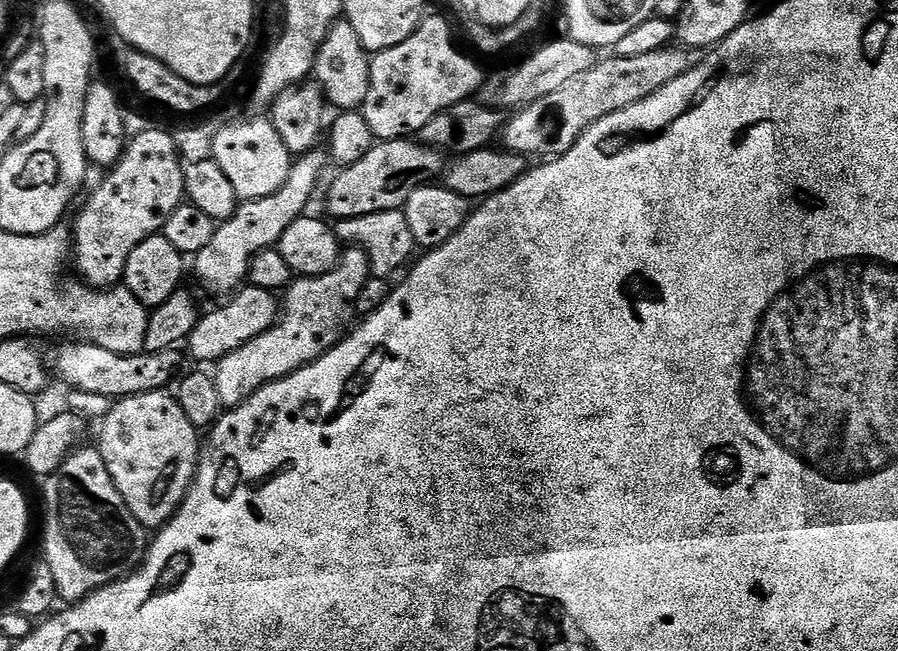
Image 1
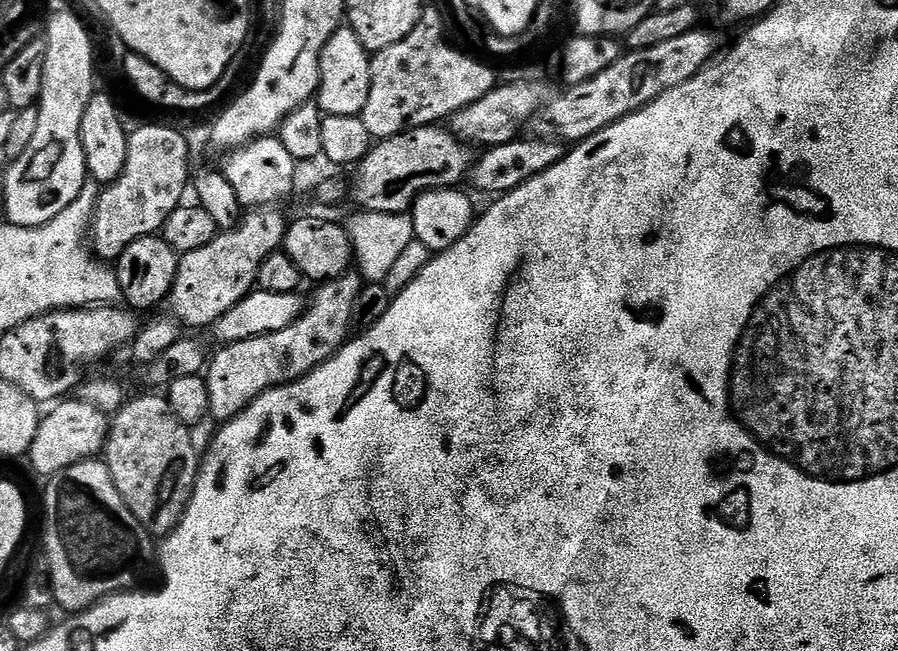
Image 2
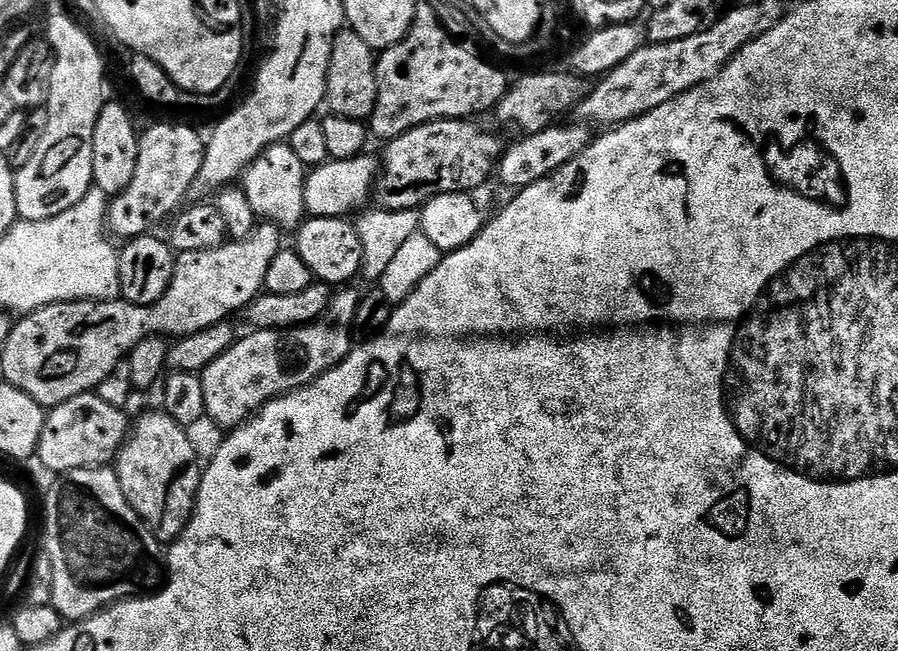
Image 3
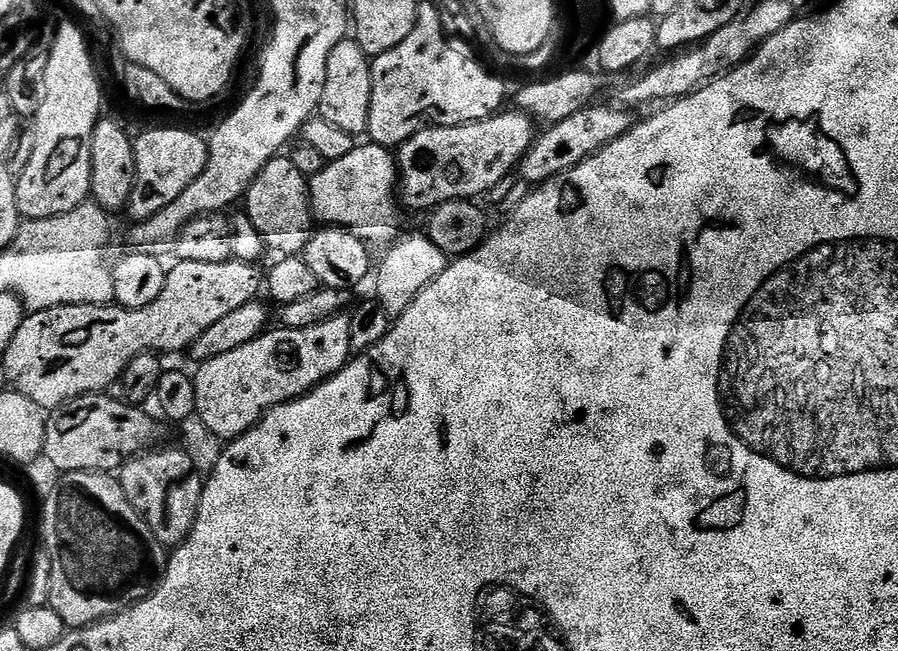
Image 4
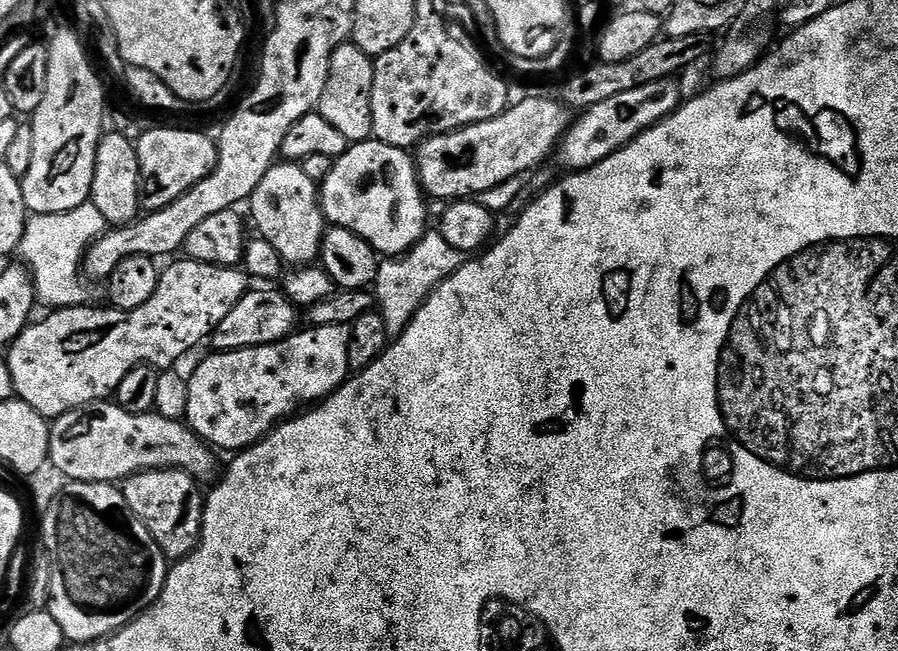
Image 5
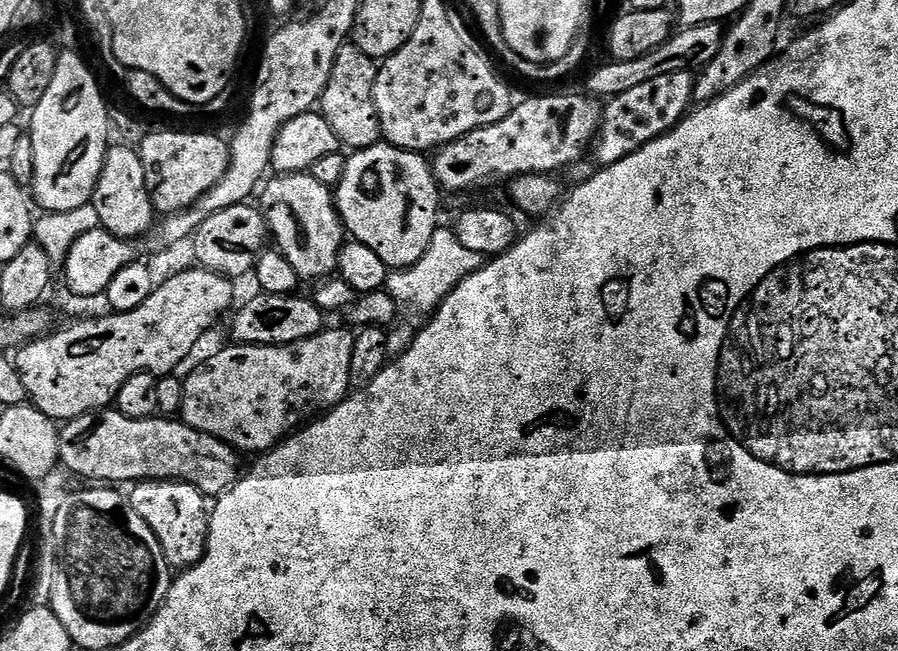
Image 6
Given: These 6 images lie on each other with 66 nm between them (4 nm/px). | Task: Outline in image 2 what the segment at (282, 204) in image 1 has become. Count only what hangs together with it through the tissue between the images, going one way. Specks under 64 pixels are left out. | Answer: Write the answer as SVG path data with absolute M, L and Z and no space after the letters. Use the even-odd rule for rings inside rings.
M280 210L249 211L235 228L221 231L202 250L190 250L179 257L166 308L185 329L207 329L230 306L242 302L242 298L254 291L259 268L268 256L281 251L284 235L288 233L289 217L276 211Z

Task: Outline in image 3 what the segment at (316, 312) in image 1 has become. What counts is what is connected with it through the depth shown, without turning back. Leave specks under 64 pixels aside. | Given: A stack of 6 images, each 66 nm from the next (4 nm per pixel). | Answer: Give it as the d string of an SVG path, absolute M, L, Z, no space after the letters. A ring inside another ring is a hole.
M344 286L333 295L328 311L323 317L312 324L305 324L302 328L285 328L283 332L249 331L249 336L244 336L235 341L230 350L222 354L200 376L202 392L205 395L204 415L212 419L223 430L231 430L245 424L250 417L256 415L265 404L275 400L278 396L285 396L288 392L297 392L312 381L317 380L324 372L329 372L337 364L344 361L354 347L351 323L360 305L361 293L355 292L352 286Z

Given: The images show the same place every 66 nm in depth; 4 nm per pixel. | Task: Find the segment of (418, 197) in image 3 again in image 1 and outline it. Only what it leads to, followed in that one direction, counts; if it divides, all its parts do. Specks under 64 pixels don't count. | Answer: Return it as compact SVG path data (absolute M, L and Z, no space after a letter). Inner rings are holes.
M416 138L381 140L373 143L366 158L341 167L328 188L327 215L333 221L403 209L414 190L431 185L446 168L446 156ZM332 215L332 216L331 216Z

